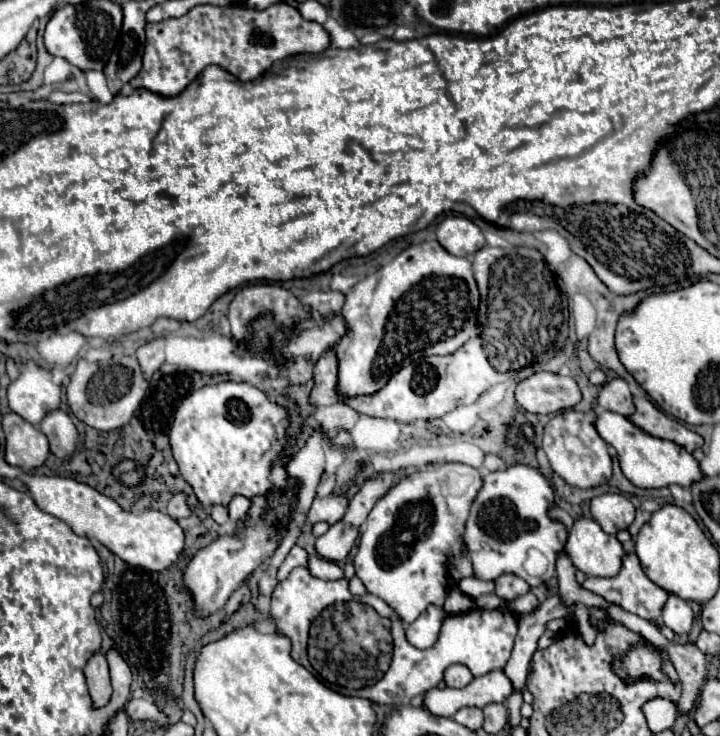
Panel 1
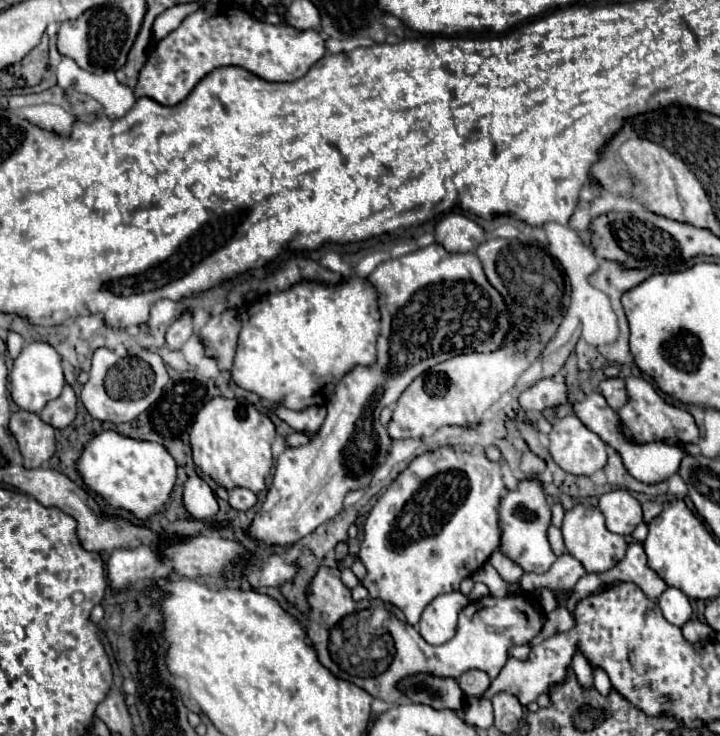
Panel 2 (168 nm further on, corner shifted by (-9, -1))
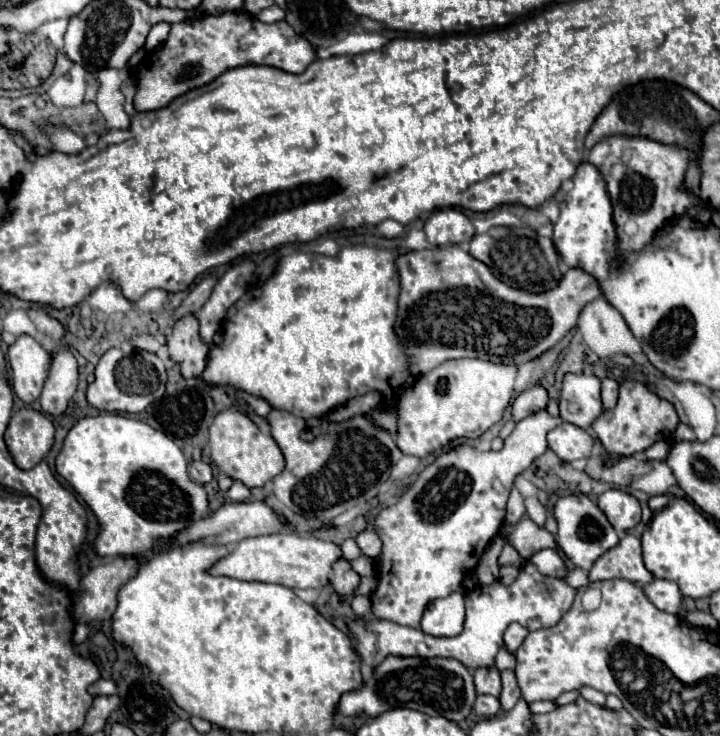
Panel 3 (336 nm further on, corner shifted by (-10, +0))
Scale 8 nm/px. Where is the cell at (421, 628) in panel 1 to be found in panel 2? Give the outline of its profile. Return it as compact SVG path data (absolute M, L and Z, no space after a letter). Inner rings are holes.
M459 591L439 595L427 609L423 611L419 633L431 645L441 645L455 635L457 629L457 615L469 603L465 595Z

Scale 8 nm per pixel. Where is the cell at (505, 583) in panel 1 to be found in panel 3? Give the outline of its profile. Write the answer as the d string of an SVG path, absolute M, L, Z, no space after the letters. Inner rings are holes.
M506 544L504 550L502 550L502 554L500 554L500 558L498 558L498 562L500 562L500 566L516 566L516 568L522 568L526 560L516 552L516 548L512 548L510 544Z

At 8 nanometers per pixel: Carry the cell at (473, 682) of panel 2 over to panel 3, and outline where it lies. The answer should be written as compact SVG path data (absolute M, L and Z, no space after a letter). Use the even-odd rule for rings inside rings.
M478 668L474 672L474 686L478 694L500 694L500 672L496 668Z

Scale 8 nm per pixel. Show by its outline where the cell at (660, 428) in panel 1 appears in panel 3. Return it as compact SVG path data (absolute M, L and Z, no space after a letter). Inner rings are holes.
M624 380L620 384L620 398L616 408L604 410L602 416L592 424L592 428L598 434L598 440L604 444L606 452L612 458L618 458L640 454L650 448L656 440L672 442L678 424L680 420L672 402L656 396L646 384L638 380Z

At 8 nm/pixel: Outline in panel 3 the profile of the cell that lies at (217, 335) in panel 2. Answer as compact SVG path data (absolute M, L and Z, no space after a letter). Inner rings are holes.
M186 316L172 326L172 336L168 338L168 350L180 366L184 378L200 376L208 366L212 342L204 342L198 328L198 320L194 316Z

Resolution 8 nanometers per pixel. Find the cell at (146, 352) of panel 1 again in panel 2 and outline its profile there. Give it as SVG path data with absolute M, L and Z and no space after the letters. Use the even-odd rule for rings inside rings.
M185 309L179 319L167 329L167 347L179 349L193 333L193 311Z

